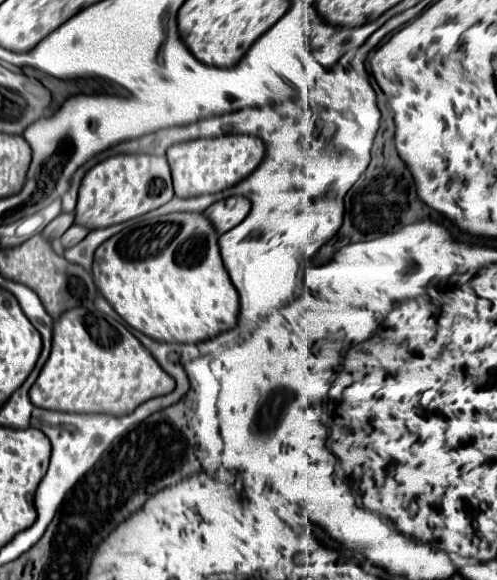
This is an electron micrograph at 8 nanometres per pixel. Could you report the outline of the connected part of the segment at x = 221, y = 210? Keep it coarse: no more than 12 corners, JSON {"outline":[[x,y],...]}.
{"outline":[[227,197],[207,207],[223,235],[249,215],[249,199]]}

